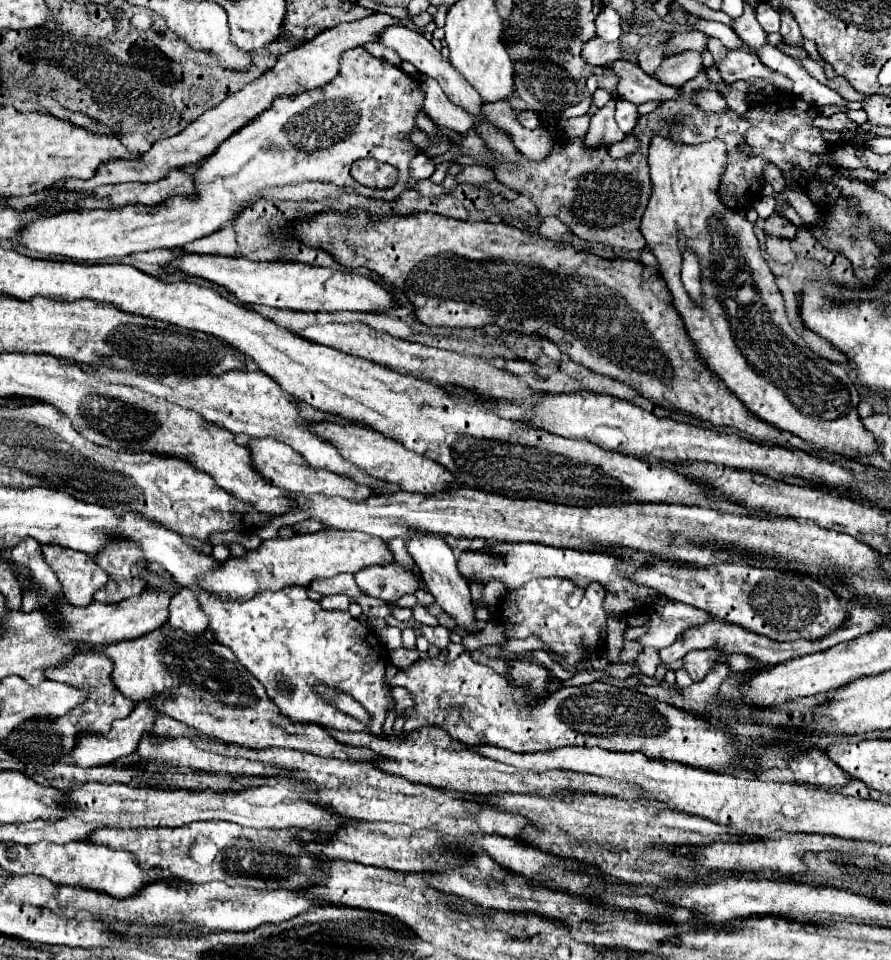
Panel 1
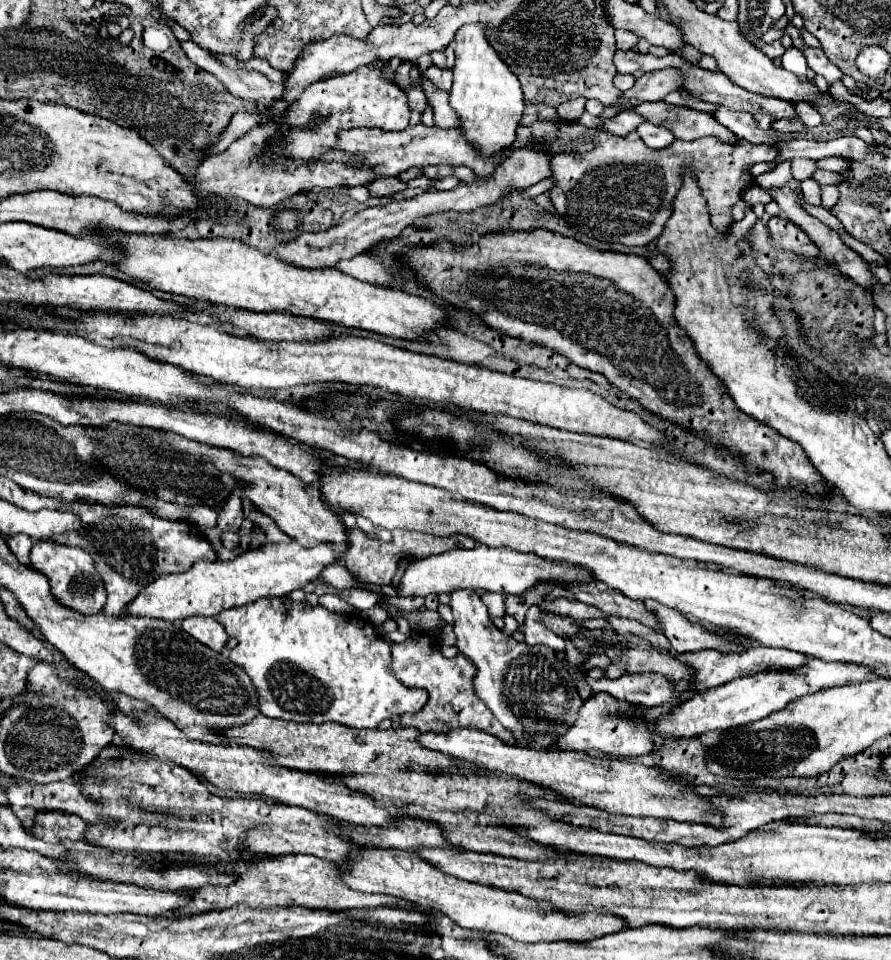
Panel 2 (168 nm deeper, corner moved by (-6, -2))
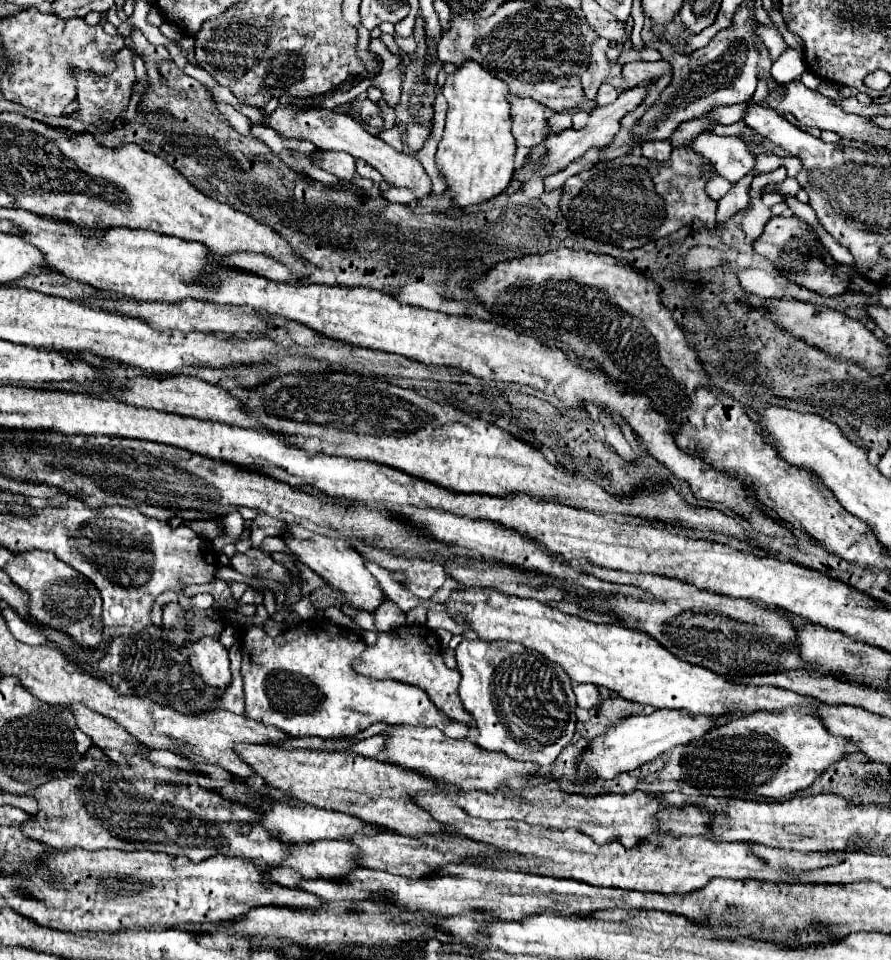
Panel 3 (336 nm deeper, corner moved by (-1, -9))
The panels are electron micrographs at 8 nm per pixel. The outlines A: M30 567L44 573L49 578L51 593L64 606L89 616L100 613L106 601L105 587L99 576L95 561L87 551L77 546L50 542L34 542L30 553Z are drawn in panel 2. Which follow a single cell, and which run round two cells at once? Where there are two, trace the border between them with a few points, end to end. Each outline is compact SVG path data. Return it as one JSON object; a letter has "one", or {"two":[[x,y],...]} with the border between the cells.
{"A":"one"}

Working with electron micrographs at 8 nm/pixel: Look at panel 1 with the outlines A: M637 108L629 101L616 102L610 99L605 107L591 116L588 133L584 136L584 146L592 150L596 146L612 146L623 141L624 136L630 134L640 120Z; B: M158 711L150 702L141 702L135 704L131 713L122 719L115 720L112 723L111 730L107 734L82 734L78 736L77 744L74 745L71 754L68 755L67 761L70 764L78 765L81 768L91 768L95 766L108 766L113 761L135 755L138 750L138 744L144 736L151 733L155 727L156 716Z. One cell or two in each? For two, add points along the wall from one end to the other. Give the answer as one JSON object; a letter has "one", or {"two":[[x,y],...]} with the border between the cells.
{"A":{"two":[[616,102],[613,118],[625,134]]},"B":"one"}

